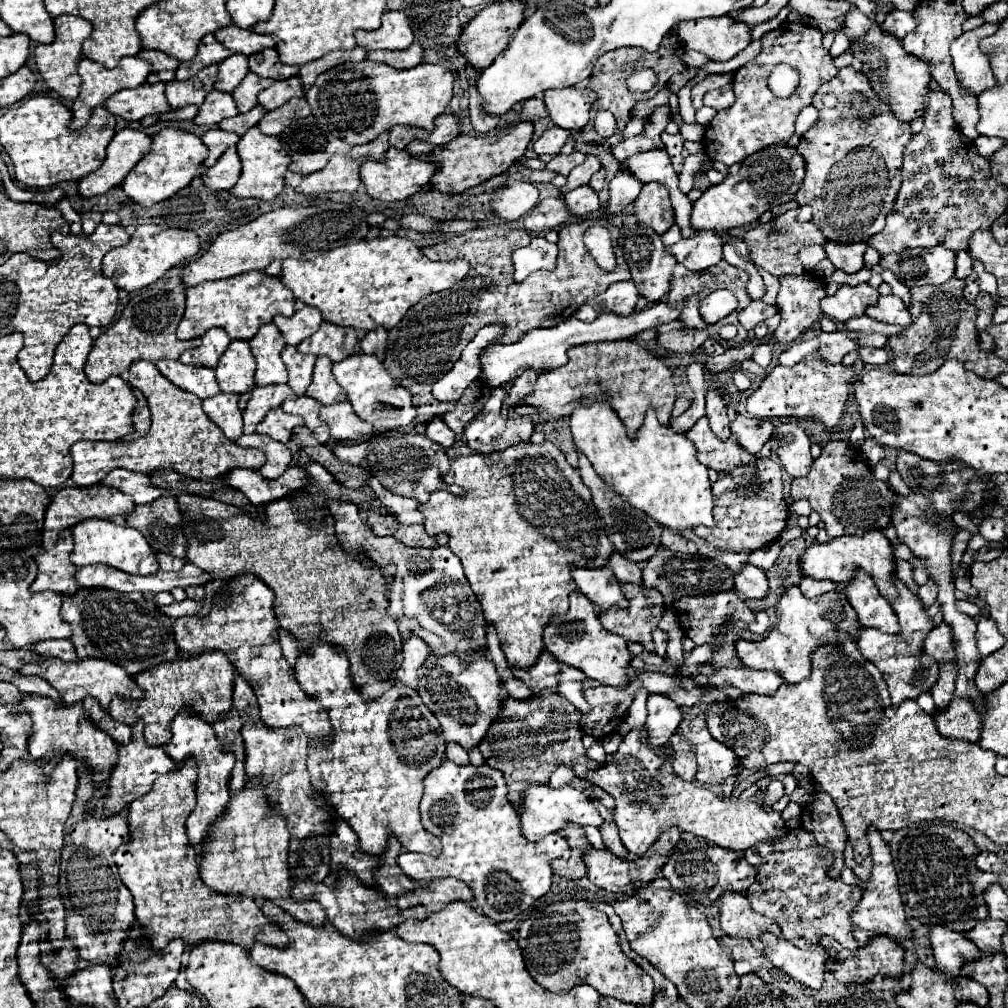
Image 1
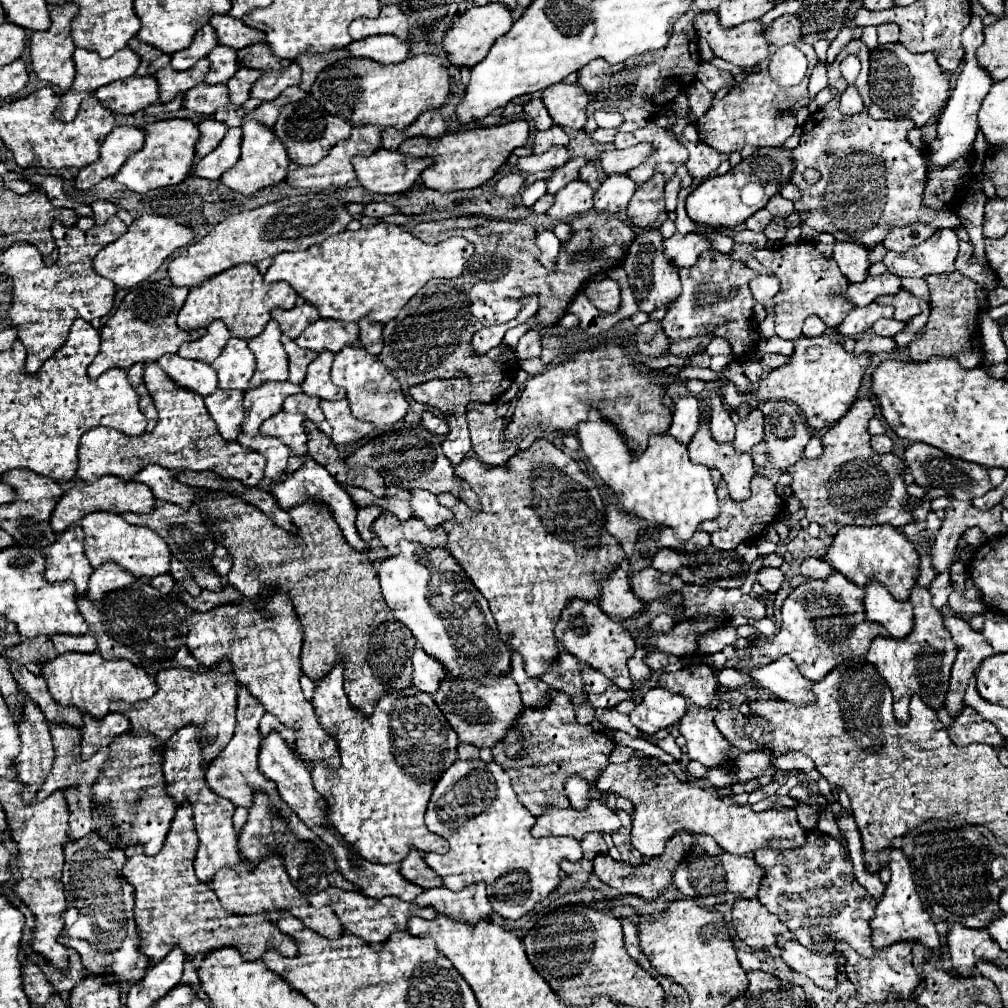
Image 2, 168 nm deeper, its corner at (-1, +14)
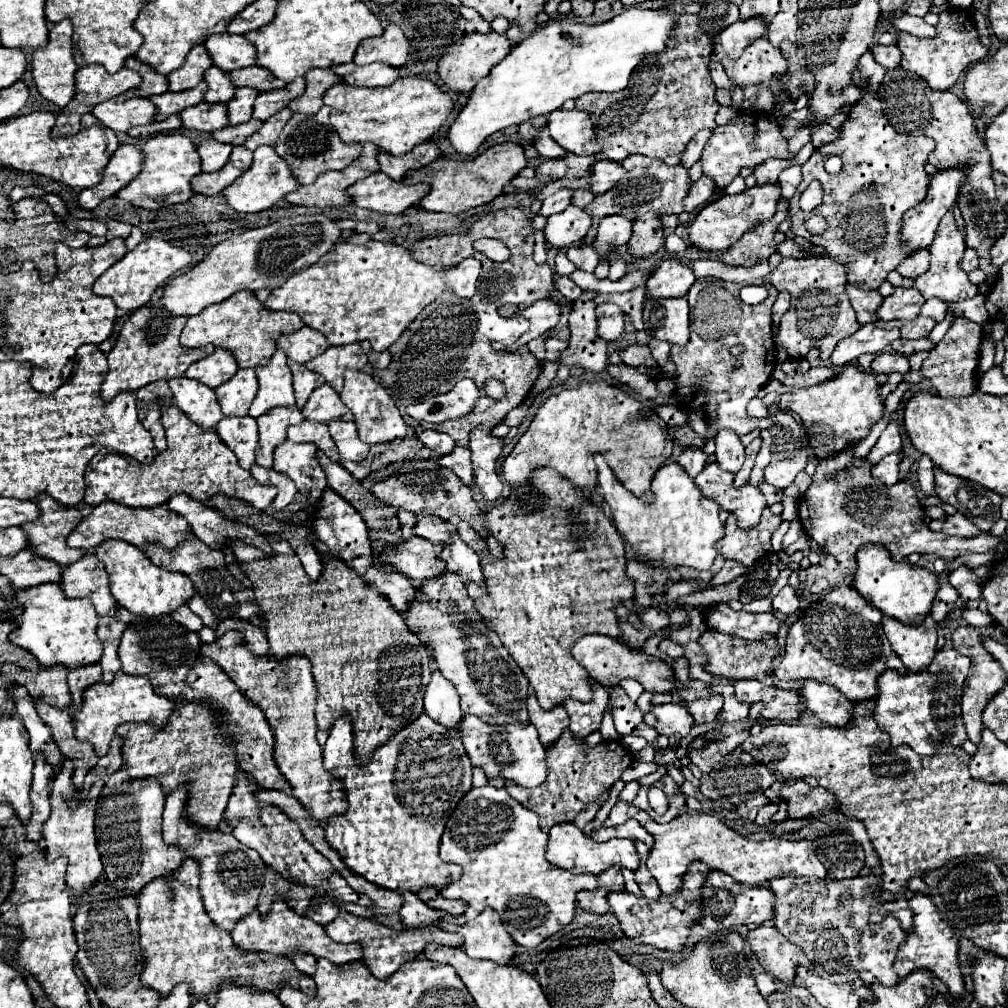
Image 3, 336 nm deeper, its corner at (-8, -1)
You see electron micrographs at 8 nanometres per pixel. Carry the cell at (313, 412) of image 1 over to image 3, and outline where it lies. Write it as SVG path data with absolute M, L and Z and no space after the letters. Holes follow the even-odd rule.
M303 421L299 425L291 425L287 431L287 437L295 443L315 443L327 457L339 461L337 447L329 435L329 429L325 423L319 421Z

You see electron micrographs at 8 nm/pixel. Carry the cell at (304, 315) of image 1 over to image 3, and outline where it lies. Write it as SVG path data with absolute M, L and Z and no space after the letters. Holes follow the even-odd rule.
M303 325L295 333L281 335L277 339L277 347L281 347L289 359L293 359L297 363L307 363L315 355L323 353L329 347L329 343L327 343L327 337L323 333Z

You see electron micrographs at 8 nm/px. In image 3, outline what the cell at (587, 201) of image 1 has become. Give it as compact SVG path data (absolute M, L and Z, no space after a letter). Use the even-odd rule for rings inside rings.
M569 205L563 213L549 217L543 233L553 249L567 249L571 243L579 243L591 227L591 217L585 209Z

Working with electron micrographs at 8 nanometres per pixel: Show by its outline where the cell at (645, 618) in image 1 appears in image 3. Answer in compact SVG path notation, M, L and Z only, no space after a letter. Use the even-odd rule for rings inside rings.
M707 629L699 637L699 645L707 657L707 663L705 663L707 673L725 675L731 679L759 679L761 683L765 683L765 679L769 677L771 661L779 655L777 641L771 635L765 635L761 641L747 641L737 635L727 635L715 629Z

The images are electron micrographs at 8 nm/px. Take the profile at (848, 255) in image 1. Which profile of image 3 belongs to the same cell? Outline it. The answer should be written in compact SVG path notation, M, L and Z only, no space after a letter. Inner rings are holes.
M851 283L845 285L847 289L847 295L851 299L851 305L859 317L859 323L865 325L865 323L873 323L877 321L875 319L875 307L879 307L879 303L883 301L883 297L879 295L879 291L865 291L861 287L855 287Z

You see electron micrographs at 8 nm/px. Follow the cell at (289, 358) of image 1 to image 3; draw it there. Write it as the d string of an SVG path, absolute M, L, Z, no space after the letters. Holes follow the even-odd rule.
M289 361L291 373L293 373L293 387L295 387L295 399L297 399L297 407L303 407L309 399L309 395L313 393L315 387L319 387L321 383L325 383L325 379L315 373L309 371L305 365L299 365L295 361Z

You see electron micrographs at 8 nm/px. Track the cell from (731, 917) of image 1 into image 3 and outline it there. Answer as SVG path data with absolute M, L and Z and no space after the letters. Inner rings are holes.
M759 925L747 933L747 943L753 951L753 955L759 959L761 967L767 973L773 973L783 983L791 983L795 977L795 967L803 965L809 967L807 955L785 939L777 931L777 927Z

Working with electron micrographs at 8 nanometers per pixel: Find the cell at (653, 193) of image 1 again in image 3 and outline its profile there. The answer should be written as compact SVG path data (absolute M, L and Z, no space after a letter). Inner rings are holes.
M645 213L633 223L633 235L629 239L629 253L633 257L647 257L657 253L665 245L665 233L661 215L657 213Z

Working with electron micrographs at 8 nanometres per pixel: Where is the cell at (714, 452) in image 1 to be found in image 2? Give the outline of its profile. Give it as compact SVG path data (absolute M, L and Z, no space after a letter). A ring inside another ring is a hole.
M706 414L700 416L700 428L688 444L688 452L692 462L716 468L722 474L732 500L740 502L750 498L750 482L754 478L752 456L748 452L738 454L732 444L718 444L710 436Z

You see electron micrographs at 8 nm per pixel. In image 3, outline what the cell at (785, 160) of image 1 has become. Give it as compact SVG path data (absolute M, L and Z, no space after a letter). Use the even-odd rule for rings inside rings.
M765 183L765 185L755 185L745 189L739 195L723 195L711 203L707 203L697 219L689 227L689 239L695 247L705 249L705 251L721 251L737 243L747 231L755 229L759 223L769 221L775 211L777 203L781 199L781 187L779 183Z

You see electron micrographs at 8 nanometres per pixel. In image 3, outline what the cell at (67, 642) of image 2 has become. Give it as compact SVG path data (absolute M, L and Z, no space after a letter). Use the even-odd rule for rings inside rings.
M99 663L69 669L69 689L71 689L73 699L77 699L77 707L79 707L79 691L83 691L83 687L89 687L91 683L97 683L99 679L101 679Z

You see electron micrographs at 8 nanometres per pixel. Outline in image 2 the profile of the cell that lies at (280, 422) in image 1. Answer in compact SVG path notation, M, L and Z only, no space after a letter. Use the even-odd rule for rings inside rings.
M278 412L276 416L268 418L262 426L260 432L264 436L276 436L290 448L290 456L306 456L306 430L304 430L304 414L288 414L288 412Z

